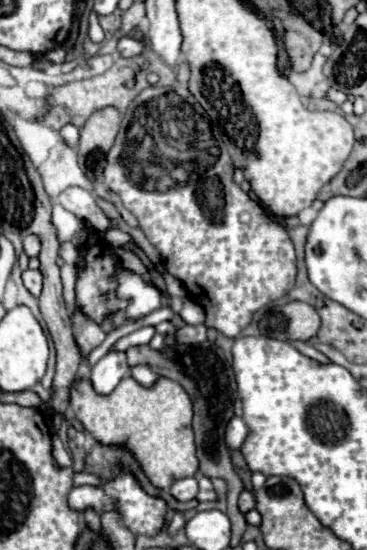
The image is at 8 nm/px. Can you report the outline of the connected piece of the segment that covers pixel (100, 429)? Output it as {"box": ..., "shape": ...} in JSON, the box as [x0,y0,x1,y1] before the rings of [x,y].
{"box":[70,377,198,491],"shape":[[[124,377],[108,397],[100,397],[88,381],[82,381],[70,387],[70,407],[98,443],[126,447],[154,487],[168,491],[174,481],[196,475],[198,461],[192,437],[194,405],[180,383],[160,379],[152,389],[144,389],[132,377]]]}

